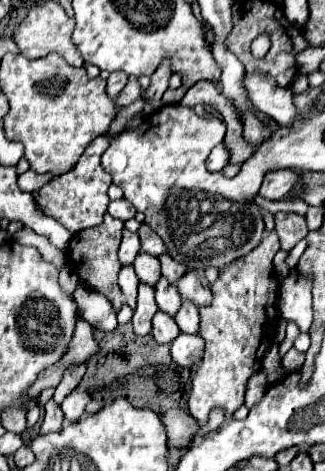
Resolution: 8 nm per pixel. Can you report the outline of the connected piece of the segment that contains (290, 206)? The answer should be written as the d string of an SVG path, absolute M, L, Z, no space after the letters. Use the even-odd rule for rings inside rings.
M257 195L255 202L260 208L266 209L272 214L278 212L293 212L304 216L309 208L309 206L300 198L295 200L270 201Z

